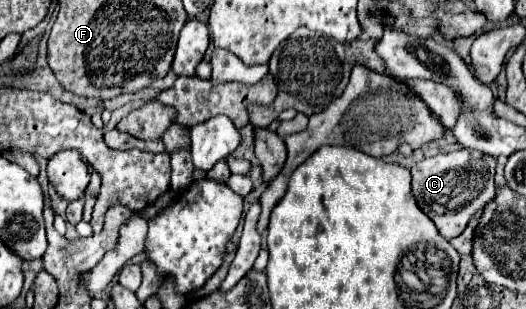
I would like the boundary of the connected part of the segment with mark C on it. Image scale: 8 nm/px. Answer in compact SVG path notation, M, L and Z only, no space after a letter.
M466 148L462 152L424 158L412 168L412 192L416 202L446 240L458 236L470 218L494 198L494 168L496 160L492 156Z

